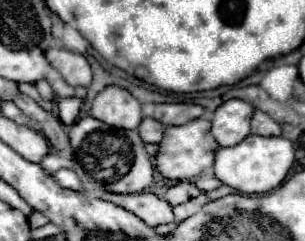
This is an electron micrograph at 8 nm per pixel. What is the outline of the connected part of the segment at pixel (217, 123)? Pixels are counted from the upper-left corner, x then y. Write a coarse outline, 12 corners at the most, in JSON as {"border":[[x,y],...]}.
{"border":[[242,99],[224,101],[212,117],[220,147],[250,135],[254,107]]}

